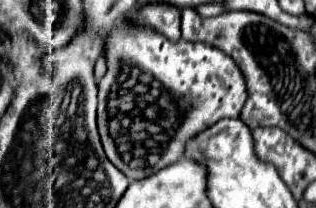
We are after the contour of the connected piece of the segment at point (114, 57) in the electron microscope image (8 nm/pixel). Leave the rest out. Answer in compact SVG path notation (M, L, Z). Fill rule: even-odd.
M121 17L111 33L103 41L103 55L107 61L107 73L99 81L99 109L97 125L105 145L105 153L117 169L121 169L131 181L145 179L159 169L175 163L183 157L185 141L197 131L201 133L209 125L225 117L239 117L245 103L245 79L235 61L221 49L207 43L169 41L147 25L133 25L127 17Z

